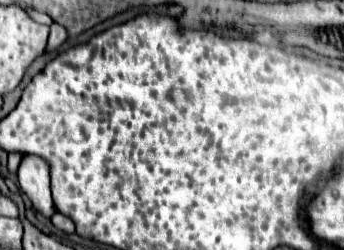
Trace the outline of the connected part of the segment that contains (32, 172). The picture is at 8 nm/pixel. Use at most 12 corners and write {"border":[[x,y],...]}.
{"border":[[26,155],[17,176],[20,191],[50,217],[48,161]]}

